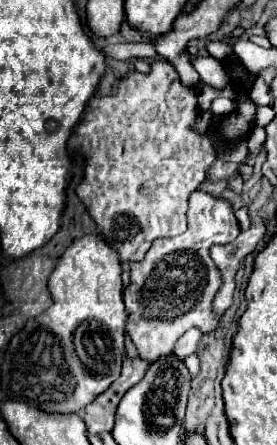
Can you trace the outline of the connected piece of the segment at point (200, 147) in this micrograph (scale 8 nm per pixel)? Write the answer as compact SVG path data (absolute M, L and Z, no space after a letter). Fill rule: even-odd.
M154 60L150 74L132 70L118 82L110 96L94 96L76 126L76 134L82 134L80 148L86 158L84 180L76 188L76 194L96 222L100 238L120 254L122 262L142 260L156 238L186 232L188 196L192 190L200 188L216 160L210 138L194 128L198 112L196 90L184 86L166 60Z

